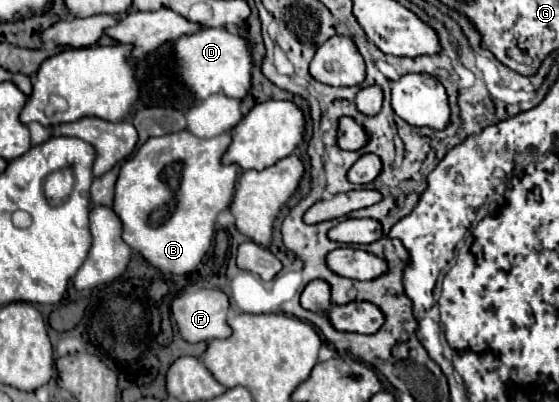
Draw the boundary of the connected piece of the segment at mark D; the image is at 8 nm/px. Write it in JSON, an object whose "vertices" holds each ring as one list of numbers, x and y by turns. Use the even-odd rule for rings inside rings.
{"vertices":[[202,28,196,34,182,36,174,44,180,78,196,98,204,100,212,94,224,92,230,98,242,100,250,92,252,82,252,44,240,34,230,34,226,28]]}

